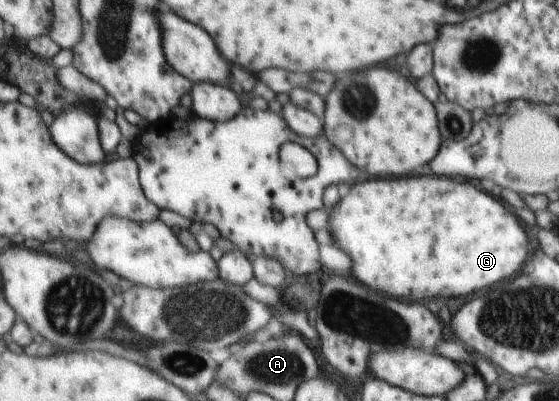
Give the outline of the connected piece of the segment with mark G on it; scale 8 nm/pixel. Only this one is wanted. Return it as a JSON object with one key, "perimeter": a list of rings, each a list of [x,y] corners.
{"perimeter":[[[406,177],[406,179],[372,179],[372,181],[364,181],[364,183],[356,183],[348,195],[346,201],[344,197],[338,201],[338,205],[332,209],[330,213],[330,233],[334,235],[334,243],[336,247],[340,247],[344,253],[348,253],[352,263],[352,275],[358,283],[372,287],[374,291],[380,291],[384,295],[396,297],[396,299],[404,299],[404,301],[424,301],[430,297],[466,297],[474,291],[486,289],[510,275],[514,275],[524,259],[528,257],[528,236],[525,227],[522,227],[512,208],[506,205],[503,201],[498,201],[482,191],[478,191],[476,187],[472,187],[470,183],[462,183],[458,179],[448,179],[448,177]]]}

